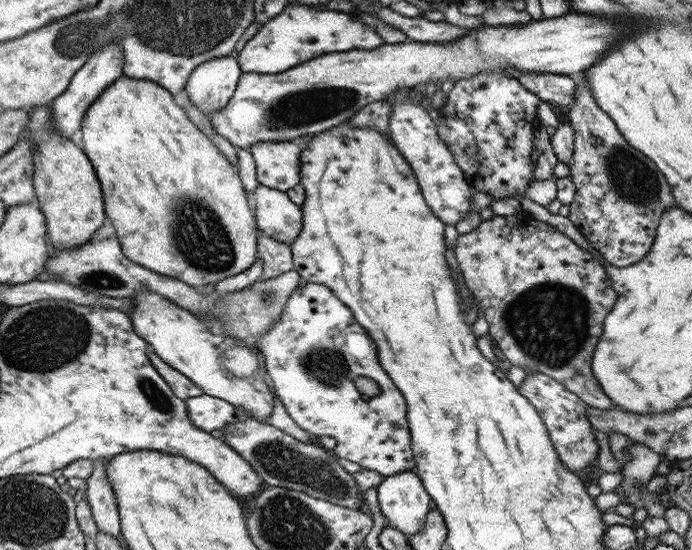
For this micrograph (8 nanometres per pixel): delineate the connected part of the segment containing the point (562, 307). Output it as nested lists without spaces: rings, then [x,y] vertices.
[[[522,210],[508,216],[494,215],[490,219],[482,219],[478,226],[470,232],[457,234],[453,252],[463,276],[466,289],[473,298],[481,304],[481,308],[483,308],[484,312],[484,319],[488,324],[488,334],[491,338],[491,342],[497,354],[503,358],[503,360],[509,360],[512,366],[529,368],[532,372],[539,372],[539,374],[550,376],[553,380],[562,384],[569,392],[575,394],[587,407],[597,410],[615,409],[615,406],[609,401],[609,398],[603,394],[603,390],[601,390],[601,386],[597,384],[597,380],[593,378],[593,372],[591,372],[591,357],[593,349],[595,349],[595,343],[599,340],[603,330],[604,316],[609,313],[611,307],[615,304],[616,294],[612,287],[612,281],[609,281],[609,277],[607,277],[607,273],[605,273],[604,266],[601,265],[591,253],[581,249],[571,241],[569,237],[557,231],[555,227],[533,219],[527,212]]]

